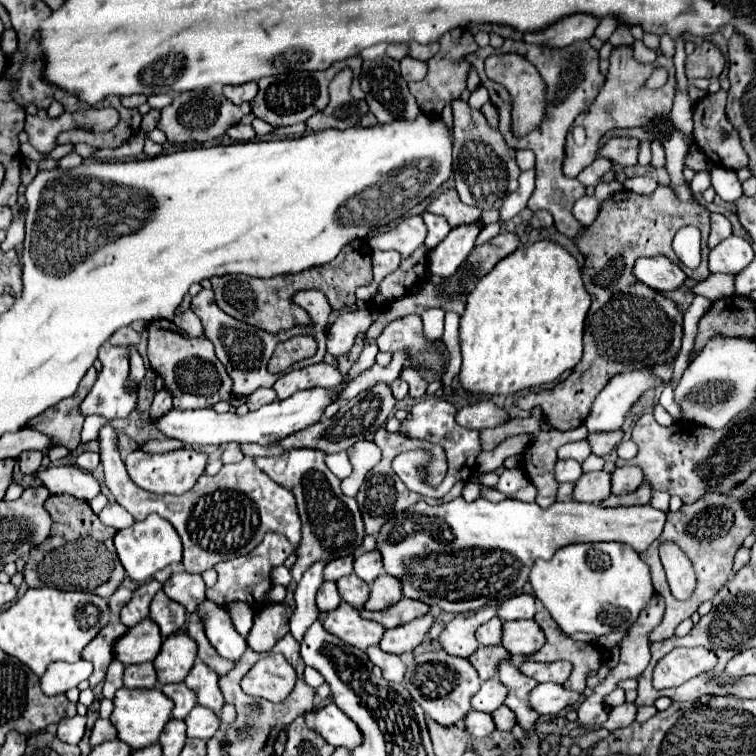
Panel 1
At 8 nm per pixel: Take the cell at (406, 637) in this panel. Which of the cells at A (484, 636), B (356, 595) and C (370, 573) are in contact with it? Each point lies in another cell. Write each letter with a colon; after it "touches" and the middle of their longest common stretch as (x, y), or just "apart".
A: apart
B: apart
C: apart

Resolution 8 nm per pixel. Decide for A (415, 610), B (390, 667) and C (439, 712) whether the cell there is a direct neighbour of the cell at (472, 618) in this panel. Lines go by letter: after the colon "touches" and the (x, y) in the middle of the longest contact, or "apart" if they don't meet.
A: apart
B: apart
C: touches (452, 654)

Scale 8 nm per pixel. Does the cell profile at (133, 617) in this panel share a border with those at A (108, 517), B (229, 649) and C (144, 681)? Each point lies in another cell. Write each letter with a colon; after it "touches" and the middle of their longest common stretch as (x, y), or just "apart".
A: apart
B: apart
C: apart

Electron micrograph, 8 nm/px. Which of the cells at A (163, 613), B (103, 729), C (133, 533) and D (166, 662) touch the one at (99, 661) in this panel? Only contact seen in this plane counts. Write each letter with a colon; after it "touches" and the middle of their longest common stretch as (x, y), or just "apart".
A: apart
B: apart
C: apart
D: apart

